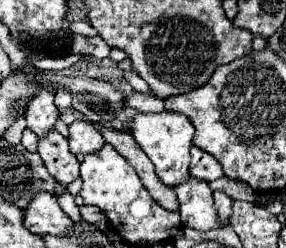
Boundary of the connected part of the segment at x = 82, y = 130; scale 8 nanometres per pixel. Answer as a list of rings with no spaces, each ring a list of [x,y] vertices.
[[[73,121],[69,125],[69,149],[71,153],[79,155],[79,153],[93,153],[99,151],[103,145],[103,137],[97,129],[93,129],[93,125],[89,121]]]

